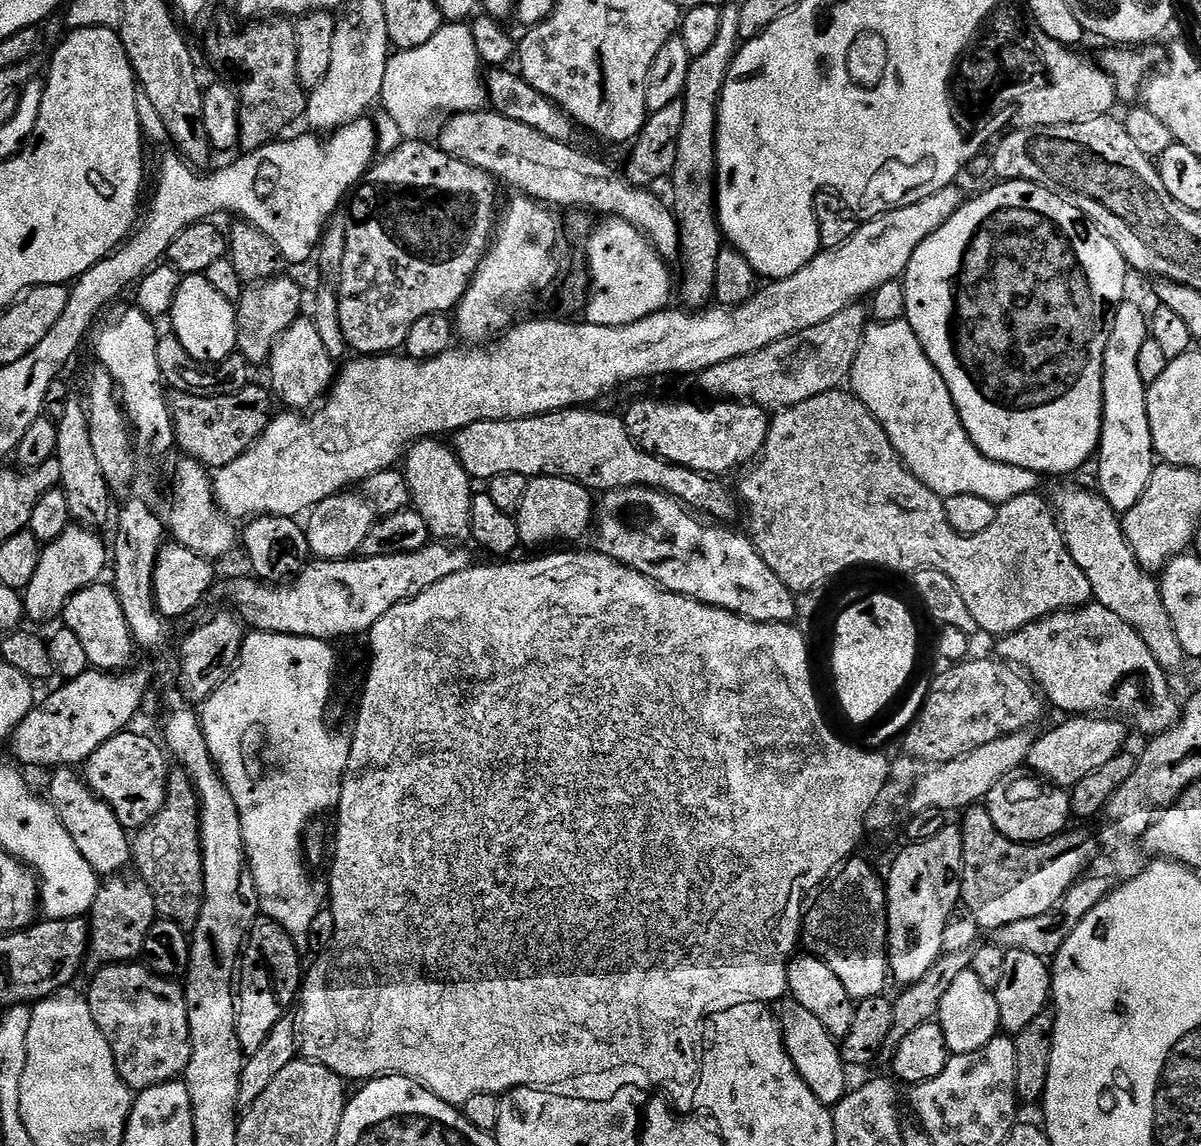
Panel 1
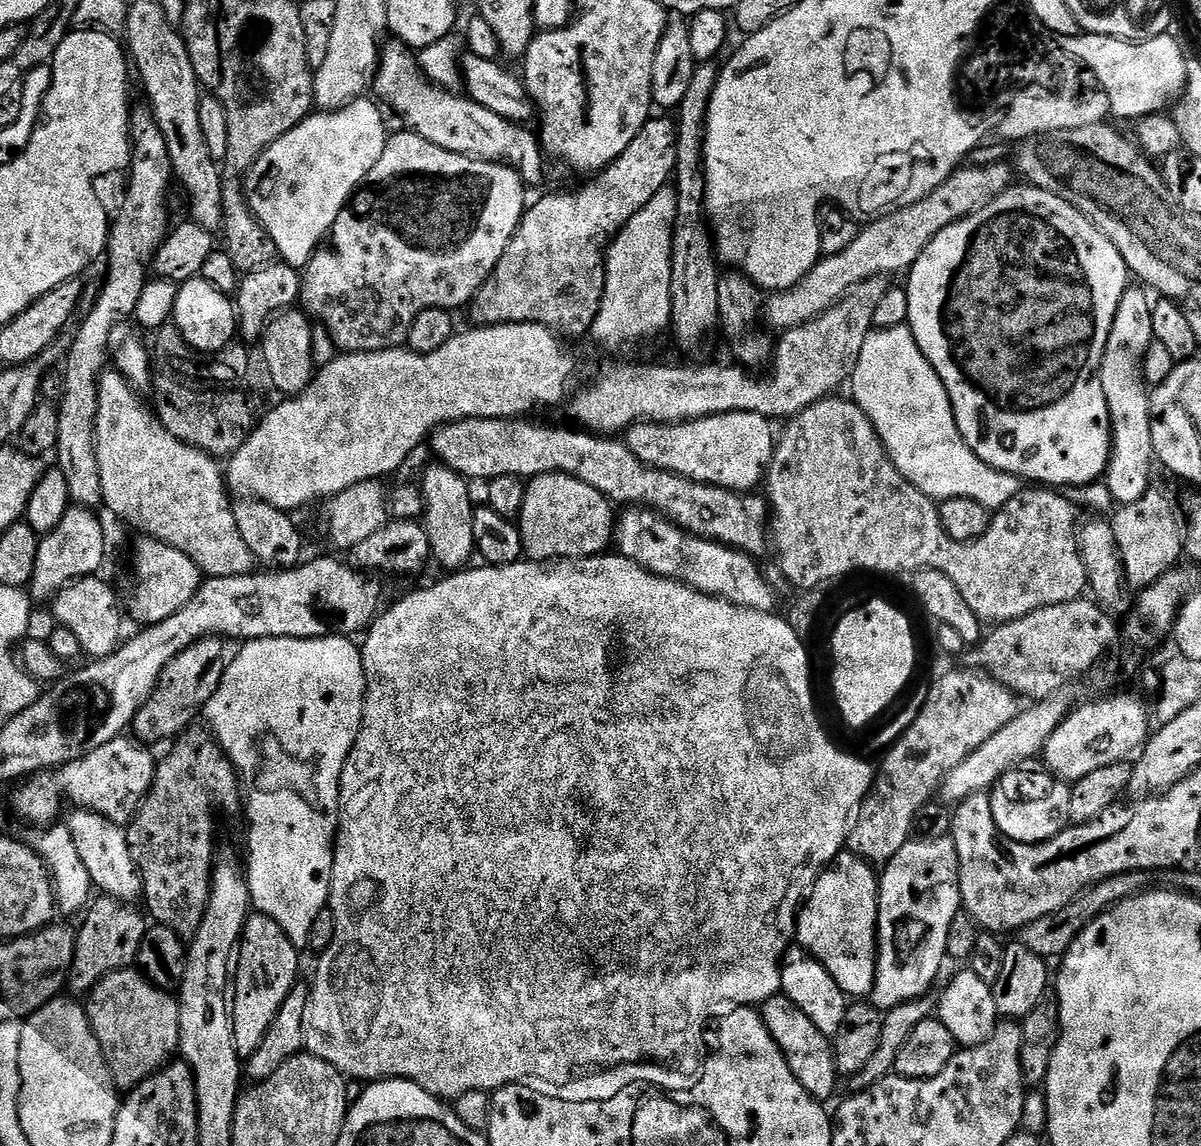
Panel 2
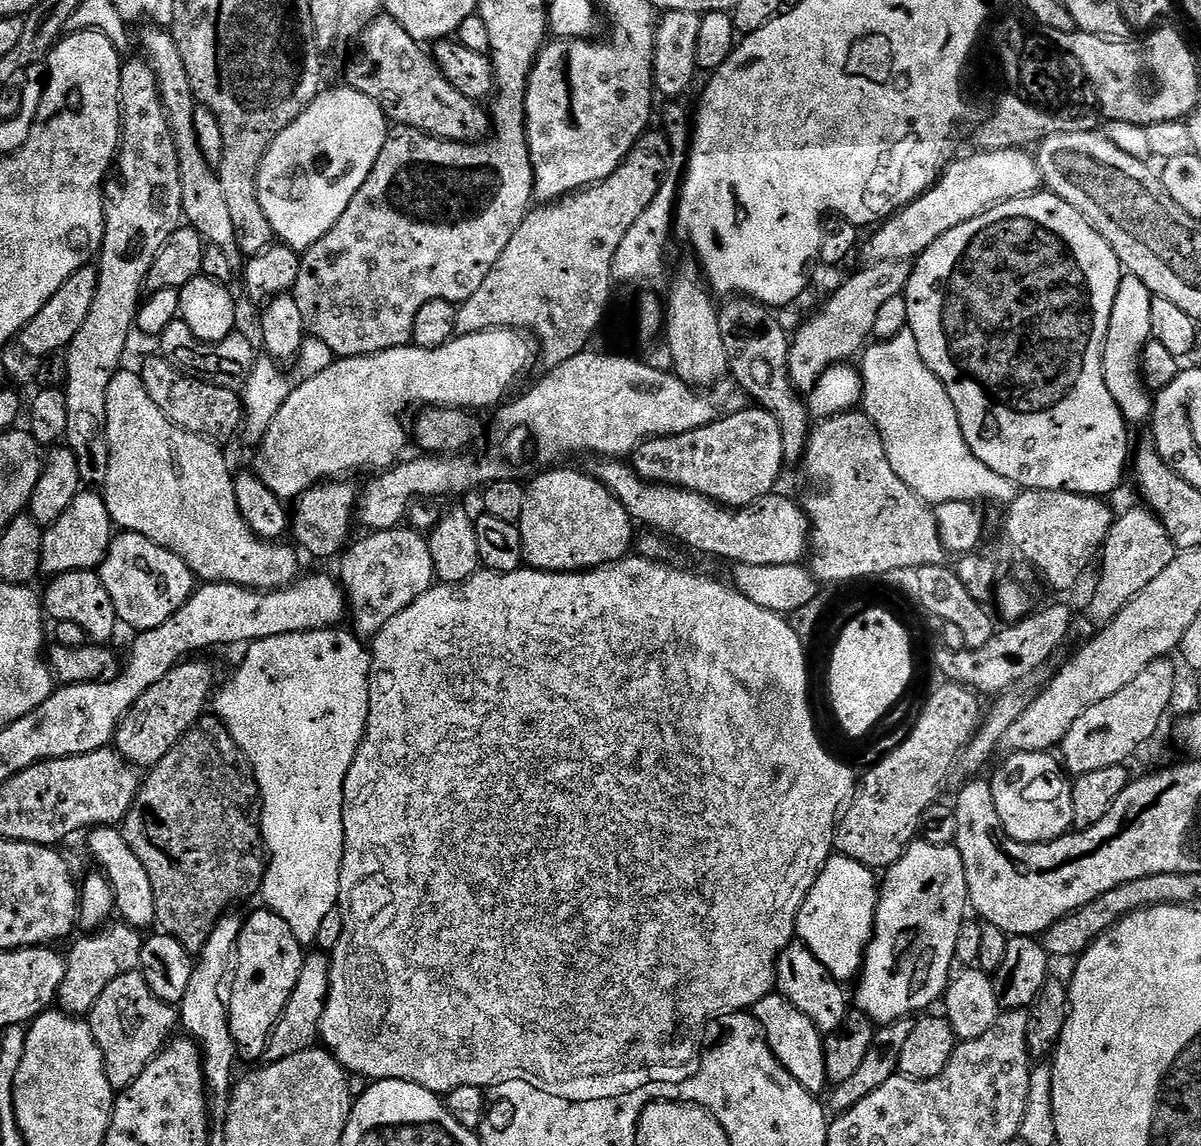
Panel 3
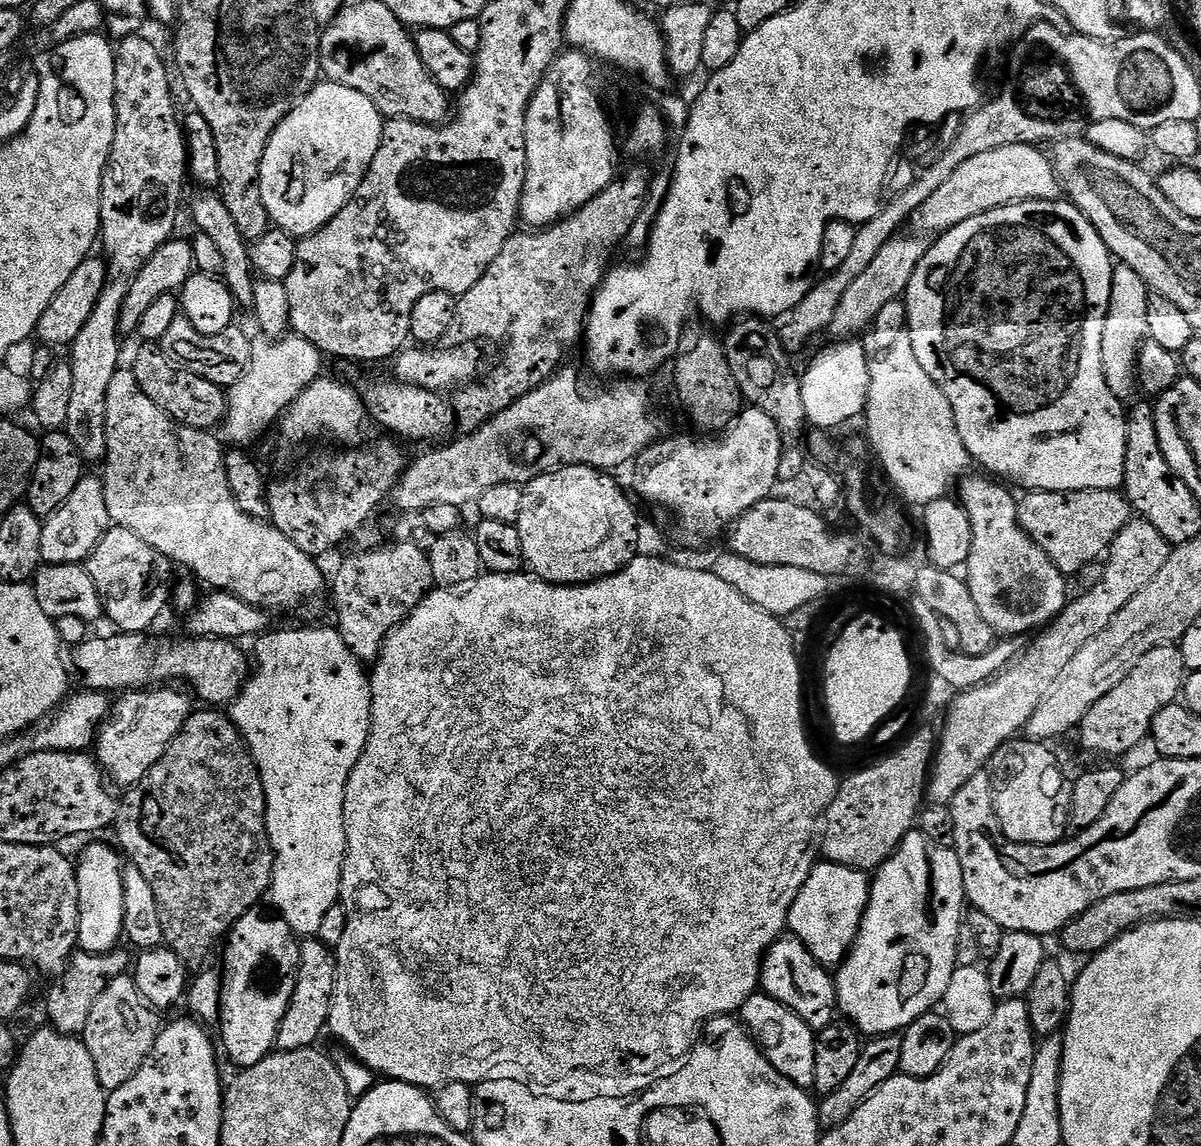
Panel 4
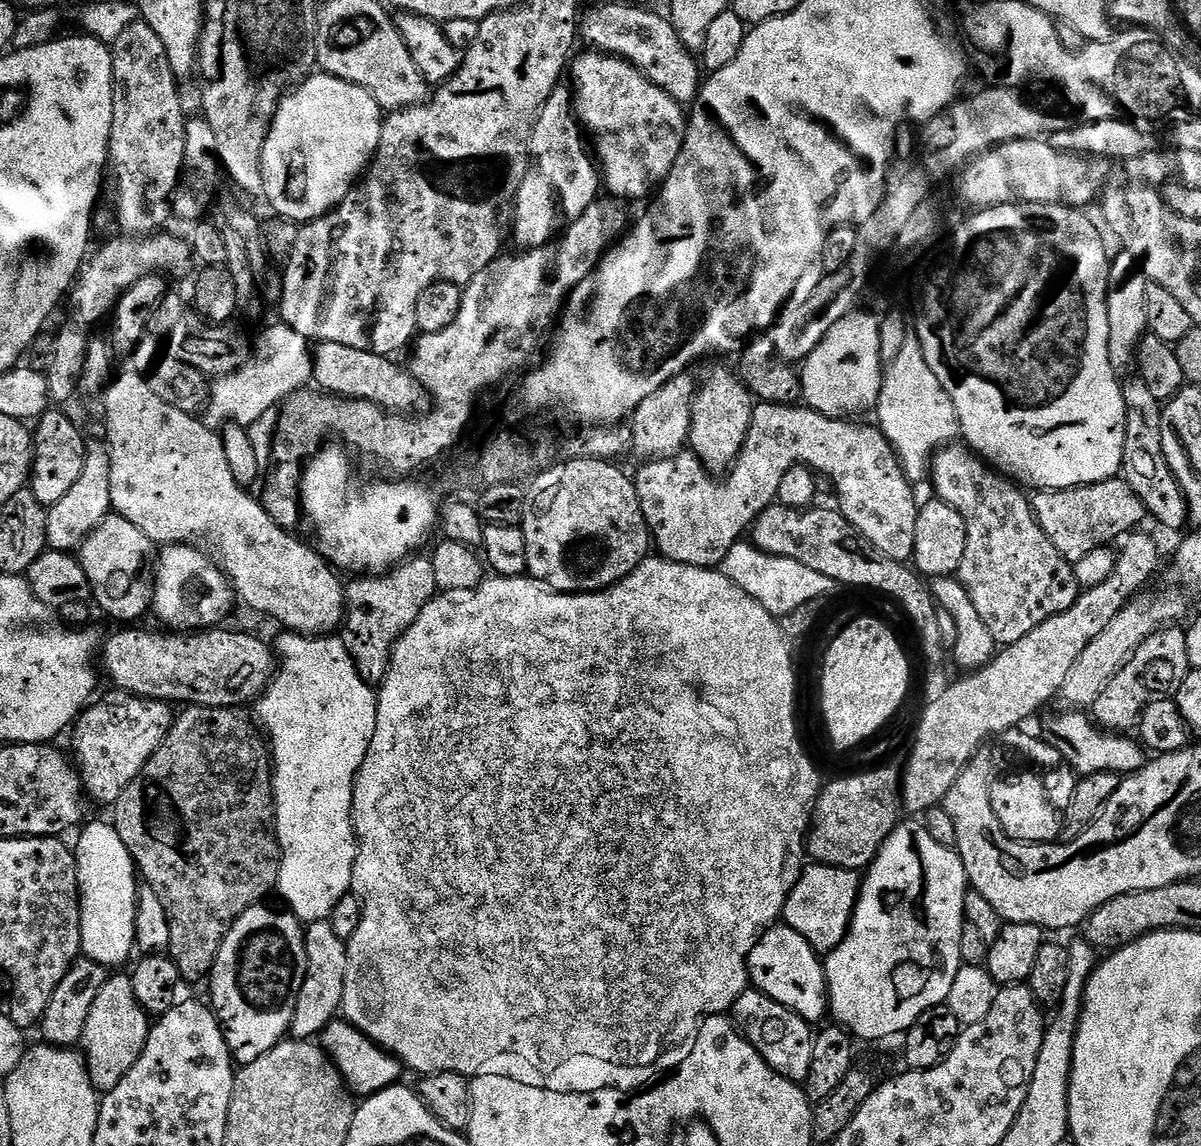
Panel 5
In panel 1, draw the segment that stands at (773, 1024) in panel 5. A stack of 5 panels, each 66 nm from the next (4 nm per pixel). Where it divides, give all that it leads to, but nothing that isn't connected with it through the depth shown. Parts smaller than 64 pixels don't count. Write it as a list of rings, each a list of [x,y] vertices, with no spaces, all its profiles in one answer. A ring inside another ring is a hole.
[[[791,998],[778,1000],[775,1001],[774,1011],[784,1035],[784,1045],[802,1082],[806,1082],[806,1086],[814,1090],[814,1098],[818,1098],[818,1102],[829,1106],[842,1102],[842,1098],[850,1091],[850,1083],[848,1084],[849,1069],[840,1053],[839,1043],[826,1030],[826,1026],[822,1026],[822,1022],[818,1022],[818,1018],[814,1018],[814,1014],[810,1014],[810,1010],[802,1006],[802,1002]]]

